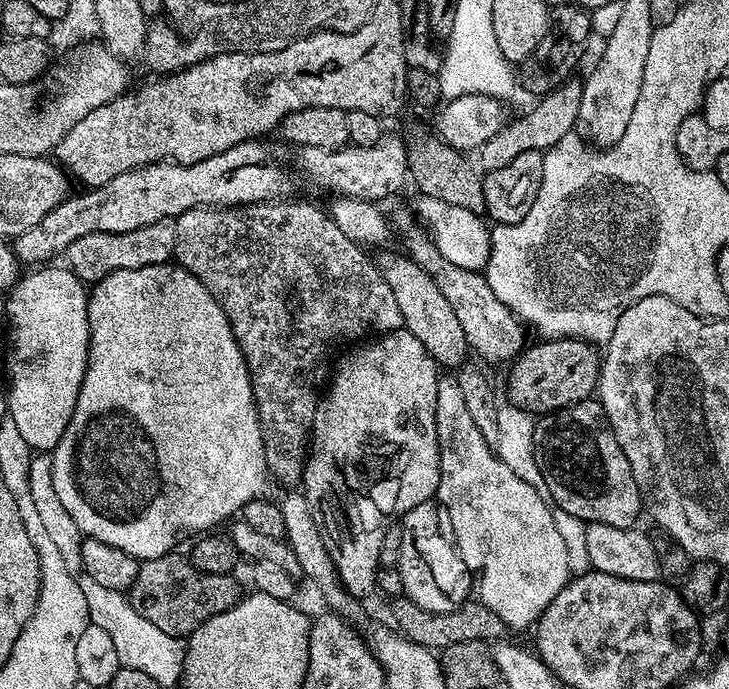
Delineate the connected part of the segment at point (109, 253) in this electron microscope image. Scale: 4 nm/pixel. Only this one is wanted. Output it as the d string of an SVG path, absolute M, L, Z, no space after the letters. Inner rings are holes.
M175 219L150 222L138 230L130 230L129 232L82 234L82 238L74 238L74 242L70 242L66 253L66 259L68 259L66 264L78 279L85 282L95 282L114 270L134 270L142 266L169 263L176 255L175 237Z

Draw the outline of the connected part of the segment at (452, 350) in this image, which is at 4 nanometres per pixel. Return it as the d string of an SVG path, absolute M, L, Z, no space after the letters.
M401 254L396 260L396 268L383 269L390 290L394 290L394 298L398 302L398 310L403 327L434 357L437 365L444 370L456 370L465 363L464 355L469 355L470 349L466 342L466 334L462 334L462 326L450 307L450 302L438 290L434 278L422 270L407 255Z

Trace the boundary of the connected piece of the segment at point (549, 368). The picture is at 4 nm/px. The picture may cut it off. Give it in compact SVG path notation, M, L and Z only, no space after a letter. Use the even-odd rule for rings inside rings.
M548 338L545 341L533 348L525 347L508 374L507 403L523 408L536 418L571 409L574 404L584 404L587 396L597 391L602 363L589 341L579 338Z

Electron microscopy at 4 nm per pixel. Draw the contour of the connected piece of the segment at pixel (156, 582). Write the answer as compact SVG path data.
M176 555L143 561L138 578L134 578L126 596L134 610L146 618L146 622L154 622L158 630L171 636L187 638L210 618L230 610L242 599L242 591L236 585L235 575L206 574L193 566L191 559L184 557L183 560Z

